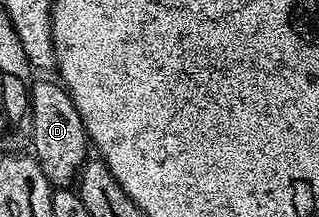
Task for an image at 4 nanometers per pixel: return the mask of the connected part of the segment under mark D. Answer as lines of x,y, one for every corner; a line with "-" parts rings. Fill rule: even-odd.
36,78
31,84
29,147
33,158
41,165
41,173
45,173
52,188
67,189
78,180
79,172
83,170
83,164
89,158
89,140
85,125
81,121
81,113
77,113
77,105
73,105
67,88
62,82
52,79

